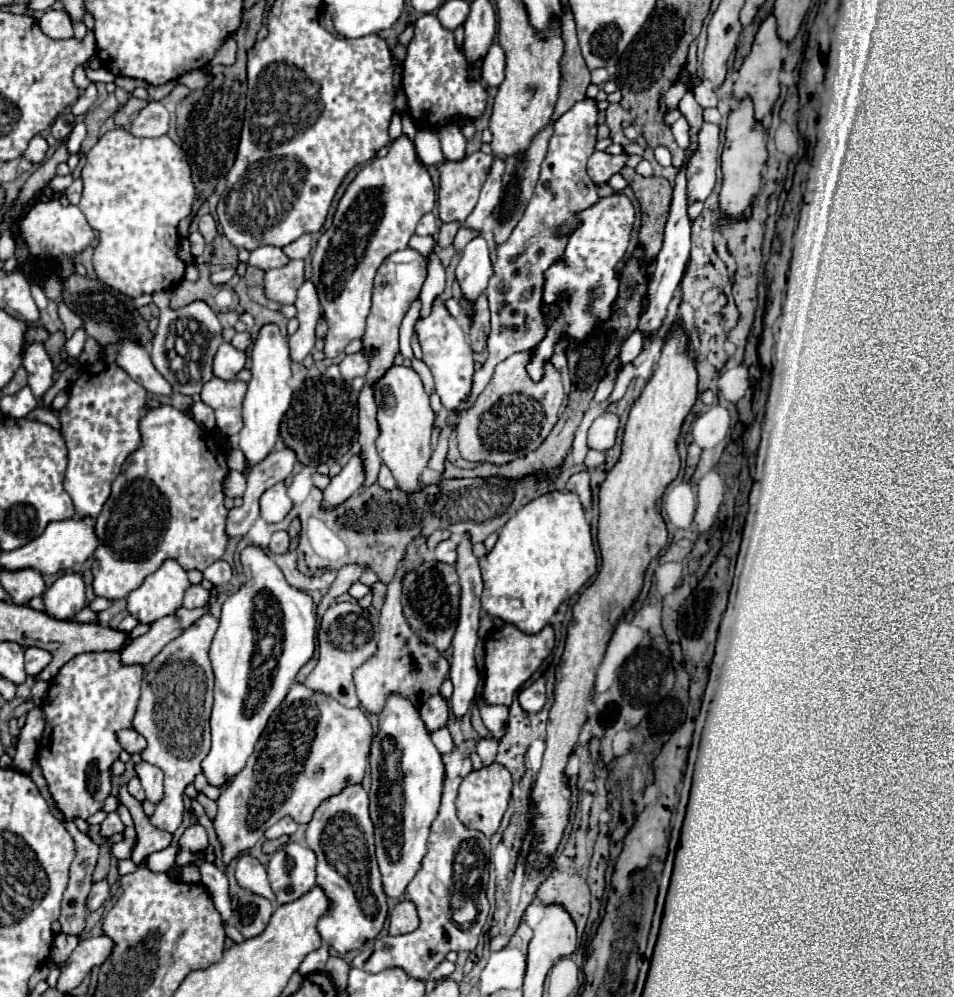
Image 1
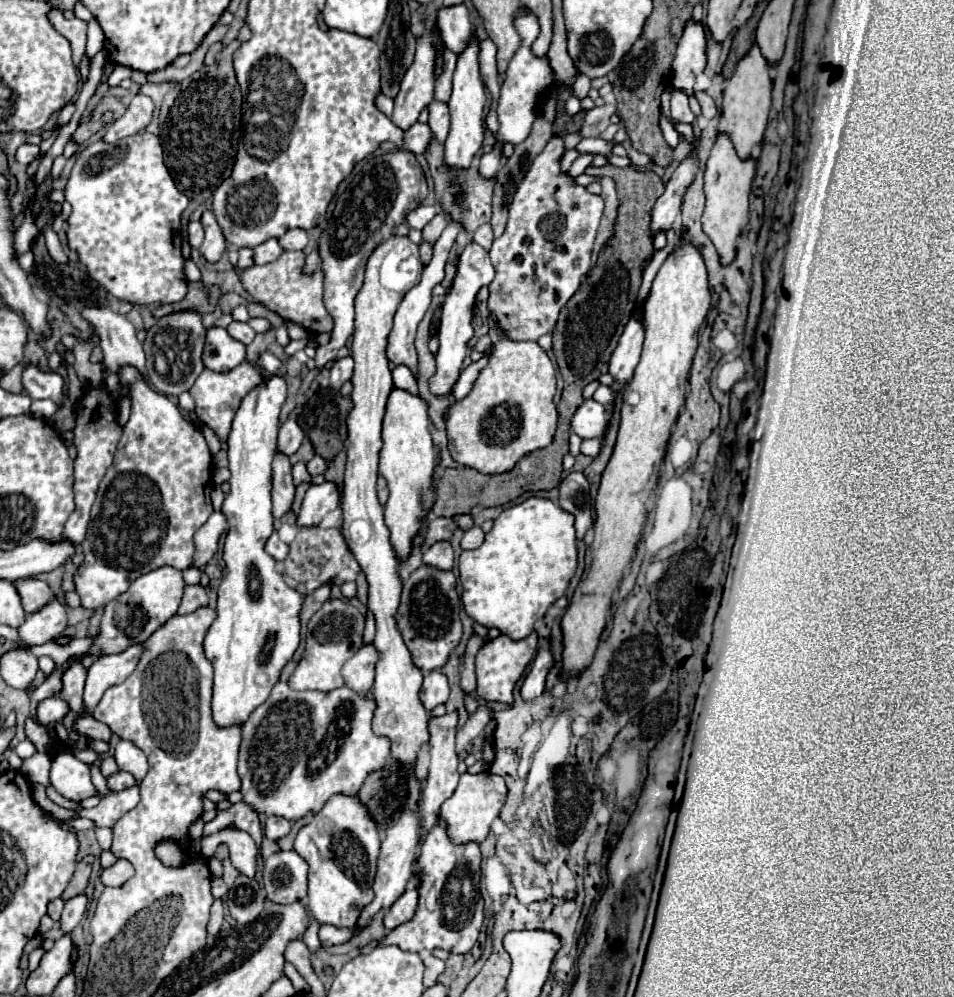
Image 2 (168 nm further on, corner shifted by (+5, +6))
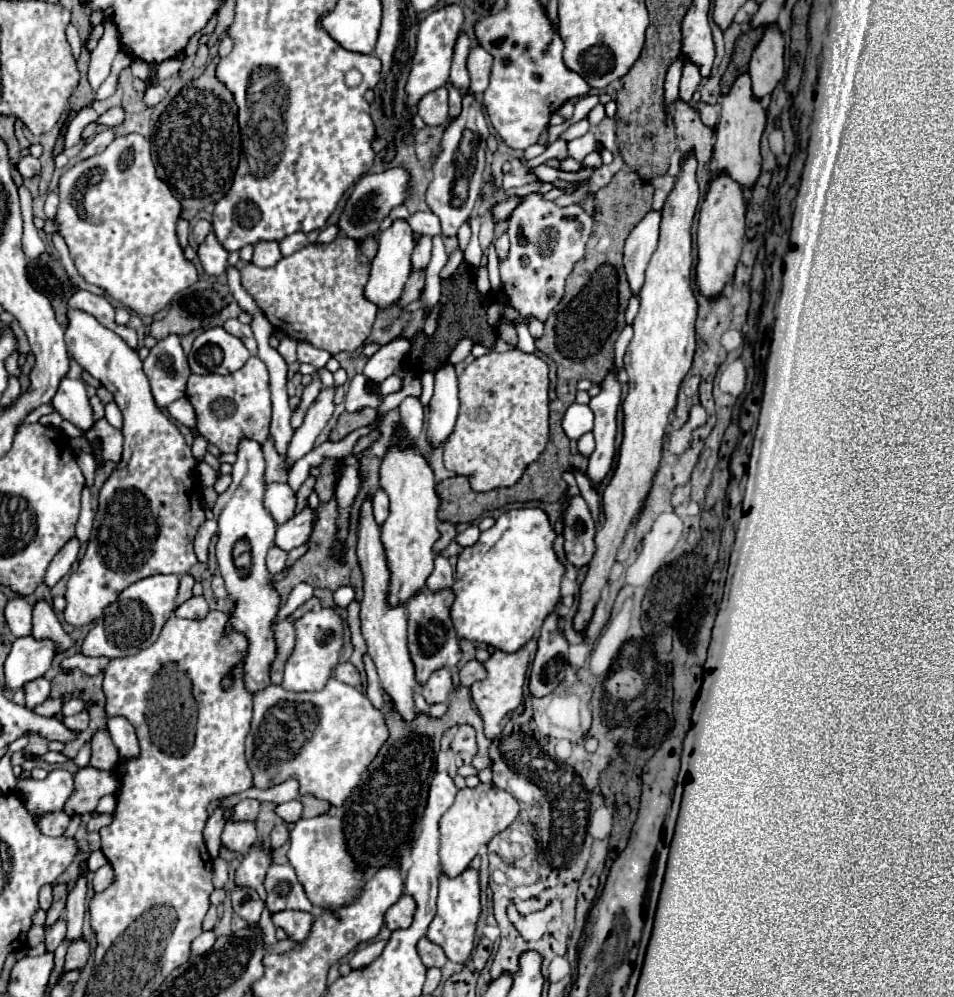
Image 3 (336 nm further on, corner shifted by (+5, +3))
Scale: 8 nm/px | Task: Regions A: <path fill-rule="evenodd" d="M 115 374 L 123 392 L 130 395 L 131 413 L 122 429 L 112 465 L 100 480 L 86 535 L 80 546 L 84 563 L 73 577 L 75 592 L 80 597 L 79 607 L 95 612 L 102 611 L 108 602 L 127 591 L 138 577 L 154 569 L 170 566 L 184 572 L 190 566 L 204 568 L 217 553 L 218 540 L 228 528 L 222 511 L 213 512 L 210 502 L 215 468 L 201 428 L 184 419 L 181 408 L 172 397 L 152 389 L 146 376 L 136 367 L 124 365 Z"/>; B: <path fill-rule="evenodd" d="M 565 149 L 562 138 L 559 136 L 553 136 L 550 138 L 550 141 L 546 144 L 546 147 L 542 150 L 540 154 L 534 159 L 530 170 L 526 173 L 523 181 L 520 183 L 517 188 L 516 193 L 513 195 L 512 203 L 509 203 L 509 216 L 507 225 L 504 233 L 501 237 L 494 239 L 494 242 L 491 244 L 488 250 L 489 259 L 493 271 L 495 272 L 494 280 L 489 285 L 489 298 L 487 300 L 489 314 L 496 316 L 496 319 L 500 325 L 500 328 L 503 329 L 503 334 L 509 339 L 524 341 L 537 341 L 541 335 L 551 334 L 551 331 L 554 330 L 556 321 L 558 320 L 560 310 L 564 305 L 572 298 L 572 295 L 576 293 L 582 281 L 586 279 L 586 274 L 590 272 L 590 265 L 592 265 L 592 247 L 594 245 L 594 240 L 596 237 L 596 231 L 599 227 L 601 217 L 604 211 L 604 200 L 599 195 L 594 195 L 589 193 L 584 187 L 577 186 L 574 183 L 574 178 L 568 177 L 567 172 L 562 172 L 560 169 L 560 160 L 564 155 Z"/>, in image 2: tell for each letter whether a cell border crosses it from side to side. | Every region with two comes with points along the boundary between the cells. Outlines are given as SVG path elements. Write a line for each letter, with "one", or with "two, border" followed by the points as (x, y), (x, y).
A: two, border (213, 512), (193, 534), (194, 551), (191, 560), (192, 565)
B: one

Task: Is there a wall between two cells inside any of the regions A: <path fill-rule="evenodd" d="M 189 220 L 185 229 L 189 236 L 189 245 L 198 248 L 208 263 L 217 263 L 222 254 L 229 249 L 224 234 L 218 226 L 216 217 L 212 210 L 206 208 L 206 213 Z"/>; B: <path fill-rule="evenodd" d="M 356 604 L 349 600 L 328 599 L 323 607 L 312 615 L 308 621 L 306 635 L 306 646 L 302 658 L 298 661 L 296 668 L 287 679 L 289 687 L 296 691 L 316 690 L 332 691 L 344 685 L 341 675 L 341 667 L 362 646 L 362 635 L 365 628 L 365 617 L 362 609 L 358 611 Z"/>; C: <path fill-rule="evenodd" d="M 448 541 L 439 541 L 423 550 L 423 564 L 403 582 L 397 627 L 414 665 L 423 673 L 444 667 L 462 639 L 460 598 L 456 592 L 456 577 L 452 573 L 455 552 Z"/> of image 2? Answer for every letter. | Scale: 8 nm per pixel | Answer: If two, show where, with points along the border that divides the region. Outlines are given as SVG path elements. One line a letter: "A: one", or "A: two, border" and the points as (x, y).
A: two, border (199, 218), (204, 236), (198, 248)
B: one
C: two, border (423, 564), (434, 566), (437, 569), (450, 570)

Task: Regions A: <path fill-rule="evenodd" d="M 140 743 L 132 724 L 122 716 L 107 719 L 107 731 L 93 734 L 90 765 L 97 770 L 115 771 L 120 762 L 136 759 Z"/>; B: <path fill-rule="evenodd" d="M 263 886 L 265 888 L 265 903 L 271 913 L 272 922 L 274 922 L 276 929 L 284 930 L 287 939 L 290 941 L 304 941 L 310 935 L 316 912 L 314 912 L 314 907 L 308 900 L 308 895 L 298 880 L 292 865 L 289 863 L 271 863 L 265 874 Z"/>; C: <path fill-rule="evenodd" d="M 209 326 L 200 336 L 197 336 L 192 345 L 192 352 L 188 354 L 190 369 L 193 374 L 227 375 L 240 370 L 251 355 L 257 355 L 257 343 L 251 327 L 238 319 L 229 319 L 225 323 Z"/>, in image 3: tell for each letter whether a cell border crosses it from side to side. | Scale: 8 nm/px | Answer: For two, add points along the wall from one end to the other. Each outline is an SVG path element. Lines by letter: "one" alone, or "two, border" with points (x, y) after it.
A: two, border (107, 731), (113, 746), (120, 761)
B: two, border (313, 911), (282, 909), (271, 913)
C: two, border (222, 324), (227, 331), (241, 341), (251, 354)

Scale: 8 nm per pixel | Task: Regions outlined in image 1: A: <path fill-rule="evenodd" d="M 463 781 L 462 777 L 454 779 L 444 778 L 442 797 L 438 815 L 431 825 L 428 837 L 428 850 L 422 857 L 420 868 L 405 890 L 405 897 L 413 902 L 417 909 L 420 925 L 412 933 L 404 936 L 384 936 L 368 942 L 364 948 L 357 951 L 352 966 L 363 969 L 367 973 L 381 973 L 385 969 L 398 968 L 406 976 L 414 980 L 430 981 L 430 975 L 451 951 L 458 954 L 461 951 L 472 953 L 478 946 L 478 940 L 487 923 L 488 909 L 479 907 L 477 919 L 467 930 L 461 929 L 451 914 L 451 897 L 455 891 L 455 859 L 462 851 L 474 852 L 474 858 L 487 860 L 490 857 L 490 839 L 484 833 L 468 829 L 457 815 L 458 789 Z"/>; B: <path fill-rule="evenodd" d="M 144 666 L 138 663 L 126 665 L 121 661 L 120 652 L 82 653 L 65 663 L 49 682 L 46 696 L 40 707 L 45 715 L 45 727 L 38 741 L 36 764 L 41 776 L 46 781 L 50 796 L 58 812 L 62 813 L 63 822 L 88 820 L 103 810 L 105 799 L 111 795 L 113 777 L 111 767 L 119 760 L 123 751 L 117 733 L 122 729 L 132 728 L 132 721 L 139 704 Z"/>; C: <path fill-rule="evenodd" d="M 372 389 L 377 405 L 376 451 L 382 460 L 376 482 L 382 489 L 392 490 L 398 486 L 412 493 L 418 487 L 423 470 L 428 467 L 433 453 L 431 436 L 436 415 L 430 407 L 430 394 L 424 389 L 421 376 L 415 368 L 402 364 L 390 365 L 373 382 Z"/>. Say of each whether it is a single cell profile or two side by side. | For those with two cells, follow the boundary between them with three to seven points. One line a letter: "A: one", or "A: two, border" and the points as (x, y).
A: one
B: one
C: two, border (382, 461), (391, 471), (397, 485)

